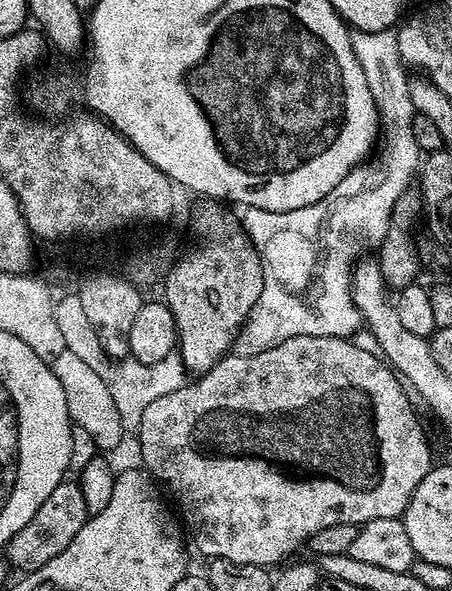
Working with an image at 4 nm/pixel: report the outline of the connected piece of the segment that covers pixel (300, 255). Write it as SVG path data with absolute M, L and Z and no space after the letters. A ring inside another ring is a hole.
M353 31L352 49L376 103L384 149L376 161L373 159L367 166L357 166L352 171L351 179L360 184L345 183L310 206L285 212L243 209L243 230L262 262L262 294L258 294L254 310L250 310L248 320L232 342L231 351L235 355L262 354L262 350L270 350L286 342L286 338L352 338L356 331L361 331L360 311L352 301L350 264L344 261L344 252L358 251L360 244L367 240L380 242L383 239L397 201L417 175L422 153L418 142L414 142L414 109L408 93L410 78L404 74L406 68L398 54L396 32Z

